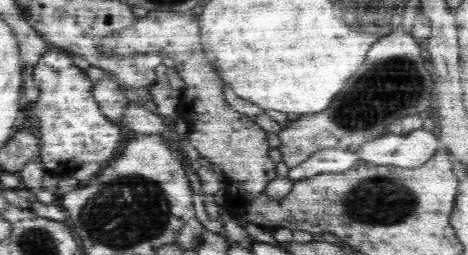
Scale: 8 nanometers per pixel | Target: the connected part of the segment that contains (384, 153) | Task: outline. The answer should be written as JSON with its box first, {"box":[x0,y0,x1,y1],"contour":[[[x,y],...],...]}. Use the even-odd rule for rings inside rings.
{"box":[358,128,444,168],"contour":[[[422,128],[410,131],[404,134],[386,133],[382,138],[376,140],[368,140],[362,144],[362,148],[358,154],[364,160],[375,165],[392,165],[402,168],[412,168],[422,166],[427,160],[430,160],[438,149],[444,147],[444,142],[441,142],[431,130],[431,128]]]}

